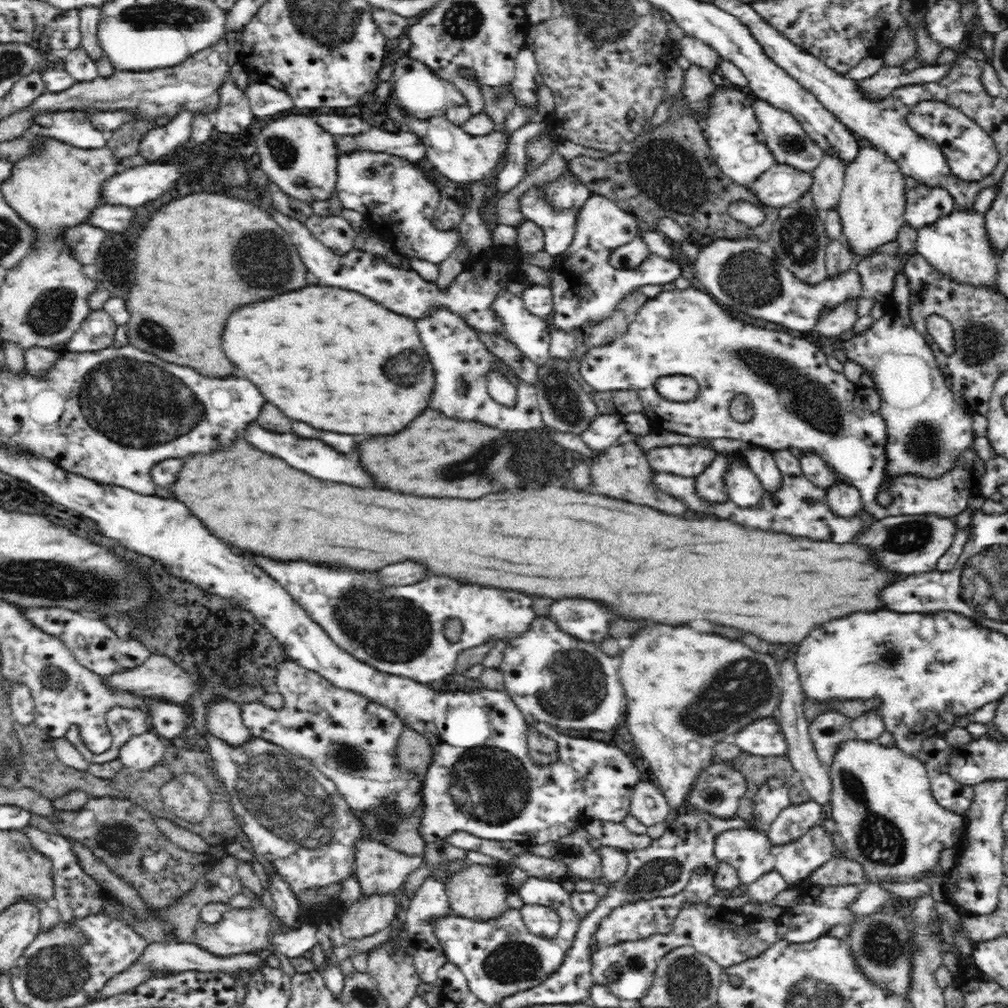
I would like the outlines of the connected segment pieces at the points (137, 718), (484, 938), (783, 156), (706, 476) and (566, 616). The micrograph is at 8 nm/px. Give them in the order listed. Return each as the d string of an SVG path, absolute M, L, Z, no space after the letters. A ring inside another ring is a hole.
M114 706L105 715L105 724L110 734L114 738L112 748L106 753L92 753L84 739L82 739L82 730L78 725L70 726L65 738L82 753L84 759L90 764L104 764L120 758L120 752L124 748L124 744L132 738L151 730L150 715L146 709L126 708L122 706Z
M530 877L517 891L525 905L542 905L556 911L561 927L554 938L544 939L530 934L521 917L521 909L509 907L498 918L476 920L452 916L438 919L433 924L447 959L464 973L471 992L488 1006L542 984L558 970L578 930L580 916L573 909L571 893L560 881Z
M752 98L753 107L765 134L766 144L780 165L788 165L793 169L811 173L822 160L825 150L804 130L804 127L786 110L772 106L765 100Z
M753 445L746 446L738 451L730 453L717 453L712 462L694 477L694 491L696 495L706 501L709 506L728 502L729 496L727 493L727 472L731 469L734 463L746 463L745 452Z
M558 600L551 604L550 618L566 633L586 642L598 643L608 634L610 614L592 600Z

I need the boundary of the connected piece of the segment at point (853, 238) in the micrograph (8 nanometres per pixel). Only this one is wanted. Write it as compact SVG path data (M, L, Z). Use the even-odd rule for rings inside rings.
M862 142L856 158L847 163L842 192L837 204L843 237L857 257L872 255L876 249L897 238L904 224L907 201L906 176L898 163L884 150Z

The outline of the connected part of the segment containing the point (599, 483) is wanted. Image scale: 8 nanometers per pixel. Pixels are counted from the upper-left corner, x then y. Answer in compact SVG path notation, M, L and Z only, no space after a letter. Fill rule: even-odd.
M633 442L612 445L602 454L590 460L590 488L606 497L622 499L641 506L656 508L662 513L674 515L688 515L688 508L677 498L666 493L661 494L652 485L651 466L647 461L645 451Z

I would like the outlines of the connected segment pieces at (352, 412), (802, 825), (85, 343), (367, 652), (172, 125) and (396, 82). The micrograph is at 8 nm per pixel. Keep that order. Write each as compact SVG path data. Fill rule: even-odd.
M308 286L308 288L288 292L288 294L280 294L276 298L264 300L264 302L254 302L252 306L246 304L246 306L234 310L222 332L222 348L224 348L226 356L230 358L230 362L244 374L244 378L248 378L264 394L264 398L270 404L278 406L288 418L306 422L318 430L328 430L328 432L338 432L338 434L372 434L372 436L396 434L404 426L408 426L408 422L412 422L428 406L428 398L434 388L432 364L424 366L422 374L418 372L418 354L425 356L426 349L420 342L415 319L392 314L390 310L372 302L370 298L364 298L362 294L356 294L352 290L336 290L332 286Z
M812 800L801 805L790 805L781 810L766 830L766 838L773 846L795 842L813 826L822 823L822 804Z
M102 309L91 311L67 342L65 351L87 353L112 347L116 327L117 324L106 311Z
M254 556L254 562L262 568L262 570L268 570L268 574L272 574L272 578L275 578L291 595L292 598L300 605L307 613L308 616L314 622L320 623L320 626L328 633L328 636L348 654L355 656L362 662L368 663L370 666L380 670L380 672L400 675L403 677L411 678L412 680L418 681L419 683L431 684L444 680L448 674L454 670L454 664L456 664L457 657L462 651L468 649L474 649L475 646L486 645L487 642L504 641L507 643L514 637L519 637L523 632L526 632L531 624L536 620L537 616L532 609L532 598L526 596L526 594L520 594L520 592L504 592L502 589L496 587L480 586L476 584L466 584L460 582L454 582L452 578L444 578L444 576L430 576L422 582L410 583L410 586L380 586L376 584L376 578L372 578L368 572L352 572L352 570L346 570L346 568L326 568L326 566L314 566L310 562L276 562L276 560L270 560L270 558L262 558L262 556ZM446 620L460 620L462 626L462 634L460 640L456 643L452 643L446 639L444 635L444 624Z
M185 108L164 127L149 130L139 146L139 155L150 162L163 161L170 153L186 145L191 137L194 114Z
M400 58L395 62L391 76L391 96L397 100L399 107L414 118L430 118L442 116L452 104L466 105L466 96L455 84L440 78L431 68L412 58Z

